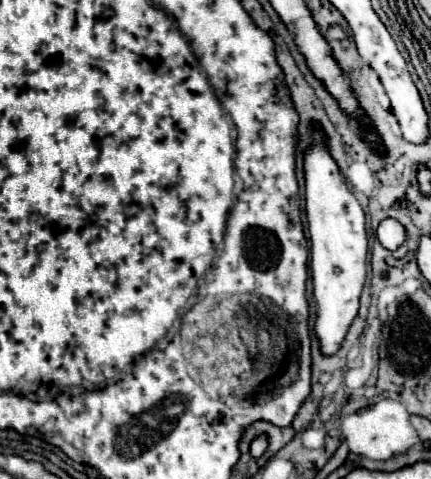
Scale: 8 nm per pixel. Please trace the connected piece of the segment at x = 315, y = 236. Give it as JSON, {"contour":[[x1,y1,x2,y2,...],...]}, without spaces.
{"contour":[[314,146,304,156,306,170,306,218,310,230,310,268,314,282,314,298,318,304,316,334,324,354,334,354,352,320,358,314,358,298,366,280,366,220,364,212,344,182,336,162,322,150]]}

